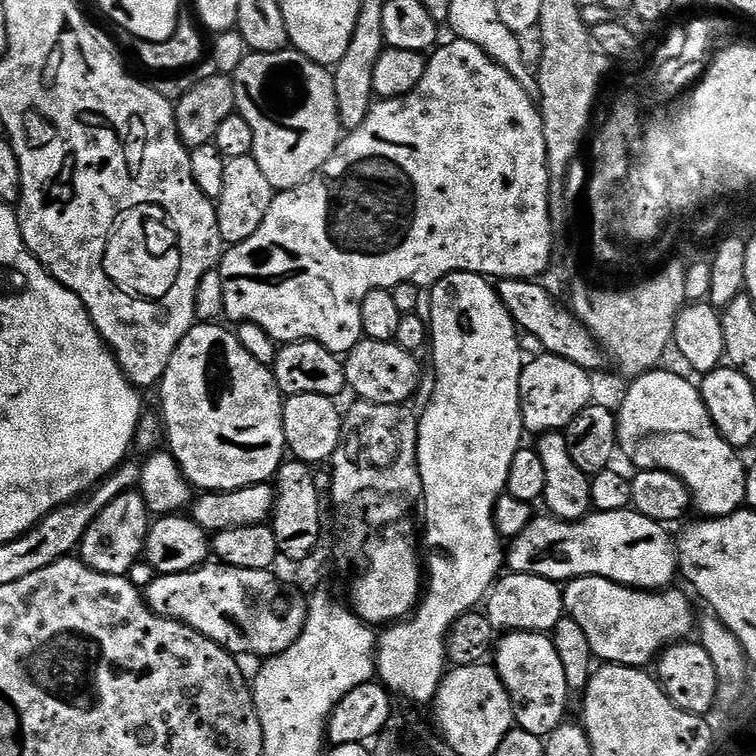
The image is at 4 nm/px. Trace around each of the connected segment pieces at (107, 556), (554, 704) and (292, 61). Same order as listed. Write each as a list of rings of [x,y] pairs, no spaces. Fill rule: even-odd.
[[[139,491],[123,492],[98,514],[94,522],[90,522],[86,534],[80,540],[79,559],[102,574],[128,576],[131,568],[141,563],[149,527],[150,513]]]
[[[506,632],[499,637],[494,648],[494,667],[502,678],[506,690],[510,694],[512,709],[516,715],[515,727],[526,730],[535,736],[546,738],[559,724],[565,723],[567,706],[566,673],[551,635],[543,632]]]
[[[286,46],[281,52],[249,51],[248,56],[242,58],[242,66],[231,73],[231,78],[236,112],[246,118],[246,122],[250,122],[250,130],[254,130],[251,156],[258,162],[262,174],[266,174],[272,189],[285,192],[297,188],[320,171],[320,167],[332,157],[342,139],[332,72],[323,64],[315,64],[295,48]]]

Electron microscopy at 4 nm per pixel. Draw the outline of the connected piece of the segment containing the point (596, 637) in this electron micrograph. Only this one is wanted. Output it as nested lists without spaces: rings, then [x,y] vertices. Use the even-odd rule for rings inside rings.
[[[583,576],[577,580],[569,580],[563,585],[564,589],[564,610],[569,617],[572,617],[574,622],[582,626],[583,633],[586,634],[586,639],[589,643],[590,650],[592,651],[593,657],[597,661],[605,664],[621,664],[627,668],[644,668],[645,666],[651,665],[653,661],[659,657],[660,653],[670,644],[679,644],[687,641],[688,636],[693,635],[694,629],[698,624],[698,616],[692,613],[692,604],[683,596],[680,592],[672,592],[673,590],[641,590],[638,588],[628,588],[625,584],[619,584],[618,582],[610,582],[606,578],[598,578],[597,576]]]

